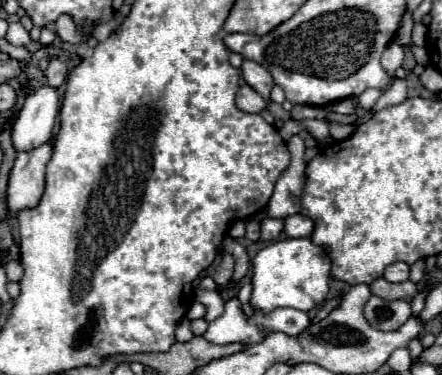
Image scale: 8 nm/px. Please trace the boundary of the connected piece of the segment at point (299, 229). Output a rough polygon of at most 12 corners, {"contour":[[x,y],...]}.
{"contour":[[289,215],[283,219],[289,237],[309,237],[311,219],[305,215]]}

